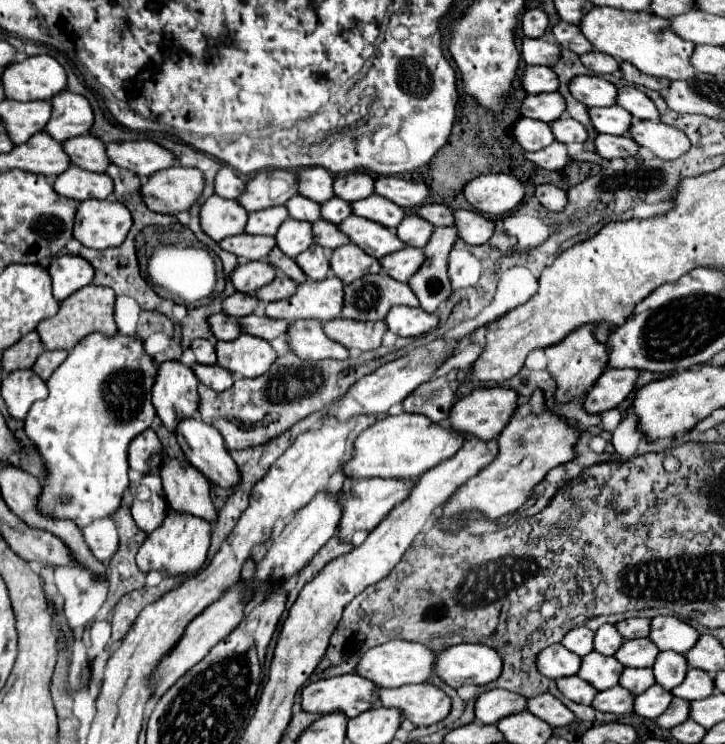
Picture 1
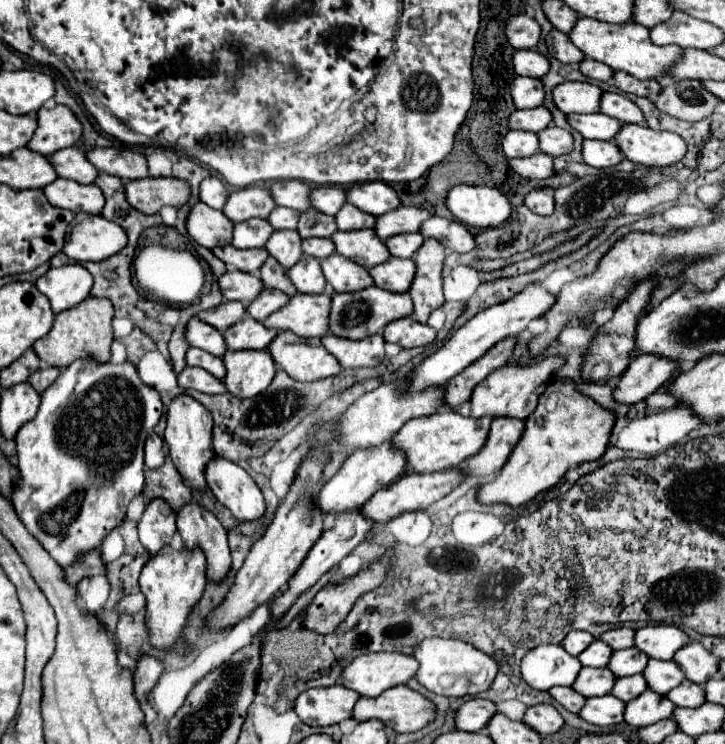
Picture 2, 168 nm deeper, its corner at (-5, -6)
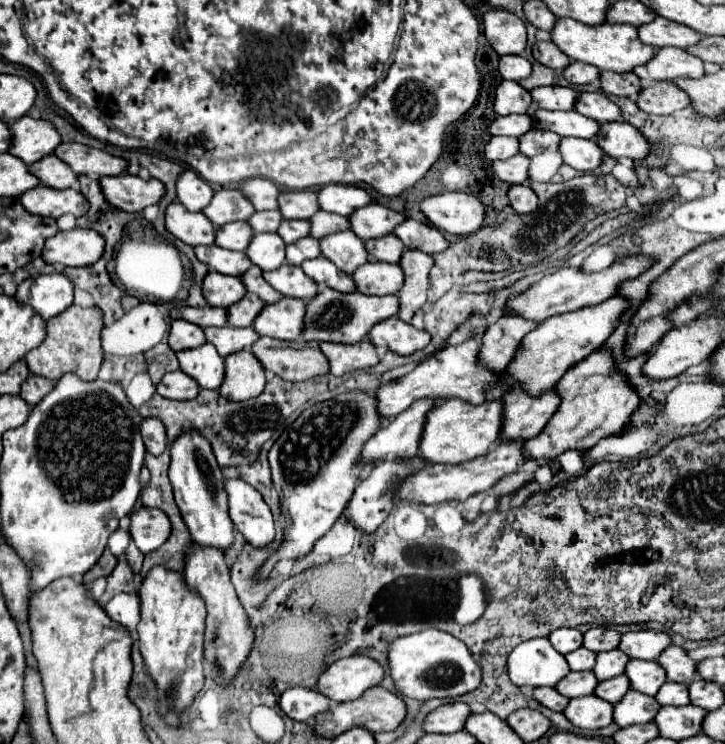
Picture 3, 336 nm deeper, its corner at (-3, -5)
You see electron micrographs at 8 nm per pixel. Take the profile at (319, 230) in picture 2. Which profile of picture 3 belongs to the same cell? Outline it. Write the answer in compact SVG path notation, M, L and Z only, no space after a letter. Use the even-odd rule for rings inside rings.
M282 221L282 227L278 227L278 235L284 239L284 243L294 243L300 237L306 237L310 231L308 221Z

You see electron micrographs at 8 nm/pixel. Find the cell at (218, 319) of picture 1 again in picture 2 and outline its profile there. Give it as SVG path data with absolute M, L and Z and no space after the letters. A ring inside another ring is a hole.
M192 318L188 322L188 326L186 326L186 340L190 342L190 346L204 348L206 352L210 352L214 356L224 356L224 352L228 350L228 346L224 344L222 332L212 328L210 324L202 322L200 318Z

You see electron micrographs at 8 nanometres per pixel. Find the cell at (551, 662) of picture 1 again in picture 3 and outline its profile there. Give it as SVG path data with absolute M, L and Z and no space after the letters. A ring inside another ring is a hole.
M544 637L528 639L508 655L508 675L518 687L554 687L568 673L570 667L564 655L560 655Z

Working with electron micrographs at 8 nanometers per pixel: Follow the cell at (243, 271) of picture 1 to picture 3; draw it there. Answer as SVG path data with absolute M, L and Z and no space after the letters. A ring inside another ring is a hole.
M210 271L202 281L202 295L208 305L230 307L238 303L242 295L246 295L246 287L242 285L240 277L230 277Z

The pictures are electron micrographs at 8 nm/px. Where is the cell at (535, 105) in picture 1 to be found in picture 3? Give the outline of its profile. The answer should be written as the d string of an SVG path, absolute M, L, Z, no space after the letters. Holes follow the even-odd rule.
M506 115L496 117L488 129L490 135L508 135L508 137L522 137L526 131L532 129L530 115Z

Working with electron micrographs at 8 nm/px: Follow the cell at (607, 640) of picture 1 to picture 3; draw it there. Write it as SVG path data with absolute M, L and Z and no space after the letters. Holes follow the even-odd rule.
M580 647L578 651L572 651L564 657L570 665L570 671L590 671L594 667L594 661L596 661L596 653L588 651L586 647Z

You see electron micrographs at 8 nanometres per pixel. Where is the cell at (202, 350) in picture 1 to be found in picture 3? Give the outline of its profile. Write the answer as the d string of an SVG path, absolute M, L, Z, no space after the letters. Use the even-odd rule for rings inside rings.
M212 343L202 347L178 351L180 369L190 375L200 389L218 389L224 381L224 359L218 355Z

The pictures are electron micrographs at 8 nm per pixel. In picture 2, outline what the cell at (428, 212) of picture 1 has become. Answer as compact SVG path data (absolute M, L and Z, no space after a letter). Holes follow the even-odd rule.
M402 206L394 212L386 212L382 216L378 216L376 222L376 234L386 240L390 236L396 234L404 234L404 232L418 232L420 224L424 224L424 220L428 220L432 214L424 208L414 208L414 206Z

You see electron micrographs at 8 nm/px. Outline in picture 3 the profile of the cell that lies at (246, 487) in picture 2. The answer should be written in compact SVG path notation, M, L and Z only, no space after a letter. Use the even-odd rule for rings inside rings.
M242 479L226 481L226 493L230 517L244 539L256 549L270 545L274 541L274 521L262 495Z

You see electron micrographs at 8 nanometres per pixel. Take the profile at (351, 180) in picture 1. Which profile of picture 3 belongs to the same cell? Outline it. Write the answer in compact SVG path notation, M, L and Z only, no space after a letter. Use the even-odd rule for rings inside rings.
M282 189L278 195L278 211L282 211L284 219L310 219L318 211L316 193Z

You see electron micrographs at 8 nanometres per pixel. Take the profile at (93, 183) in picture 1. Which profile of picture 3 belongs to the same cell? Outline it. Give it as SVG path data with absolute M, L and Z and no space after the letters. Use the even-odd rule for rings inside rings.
M38 185L26 191L20 197L20 203L32 215L58 219L64 213L72 213L74 217L82 217L88 211L88 199L76 189L50 189Z

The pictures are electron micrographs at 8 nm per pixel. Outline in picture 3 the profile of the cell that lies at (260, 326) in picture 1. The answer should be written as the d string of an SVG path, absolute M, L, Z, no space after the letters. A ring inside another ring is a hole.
M228 325L226 327L206 327L204 335L206 335L206 341L210 341L218 349L220 357L242 351L258 339L258 333L252 327L234 329Z

